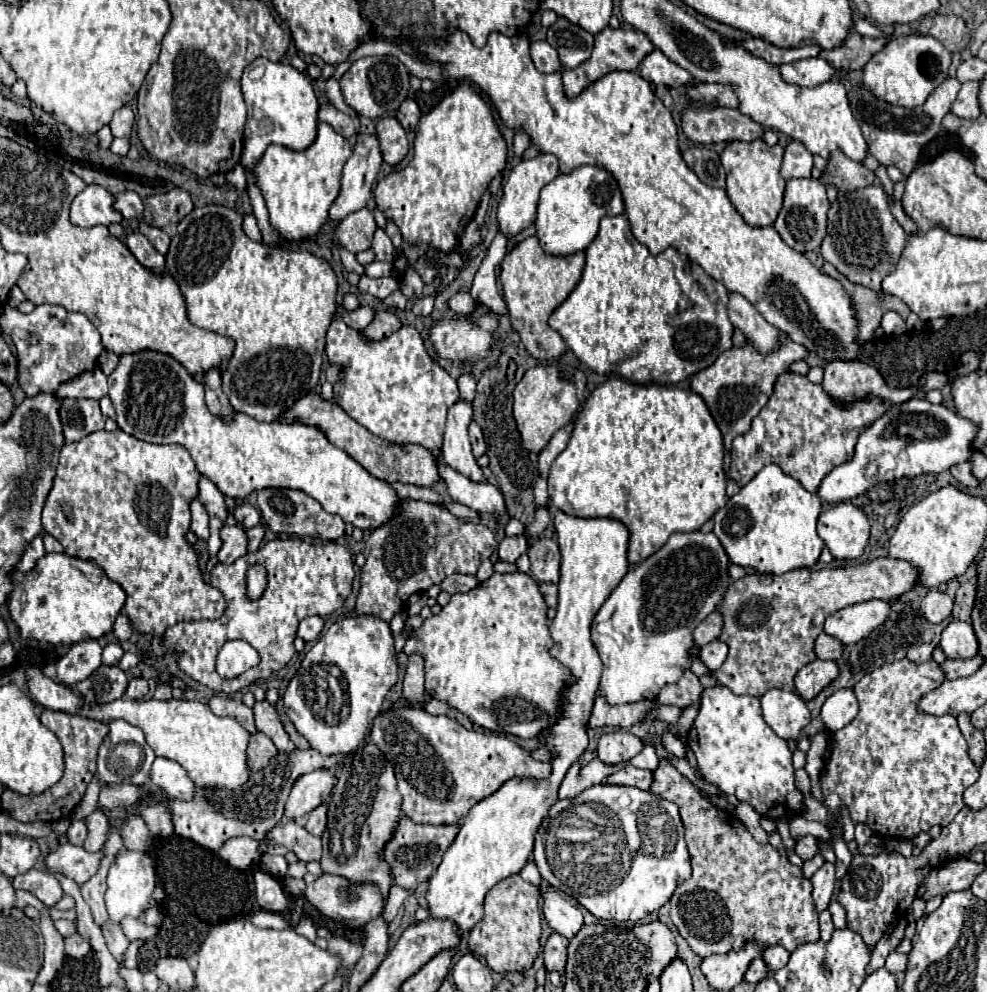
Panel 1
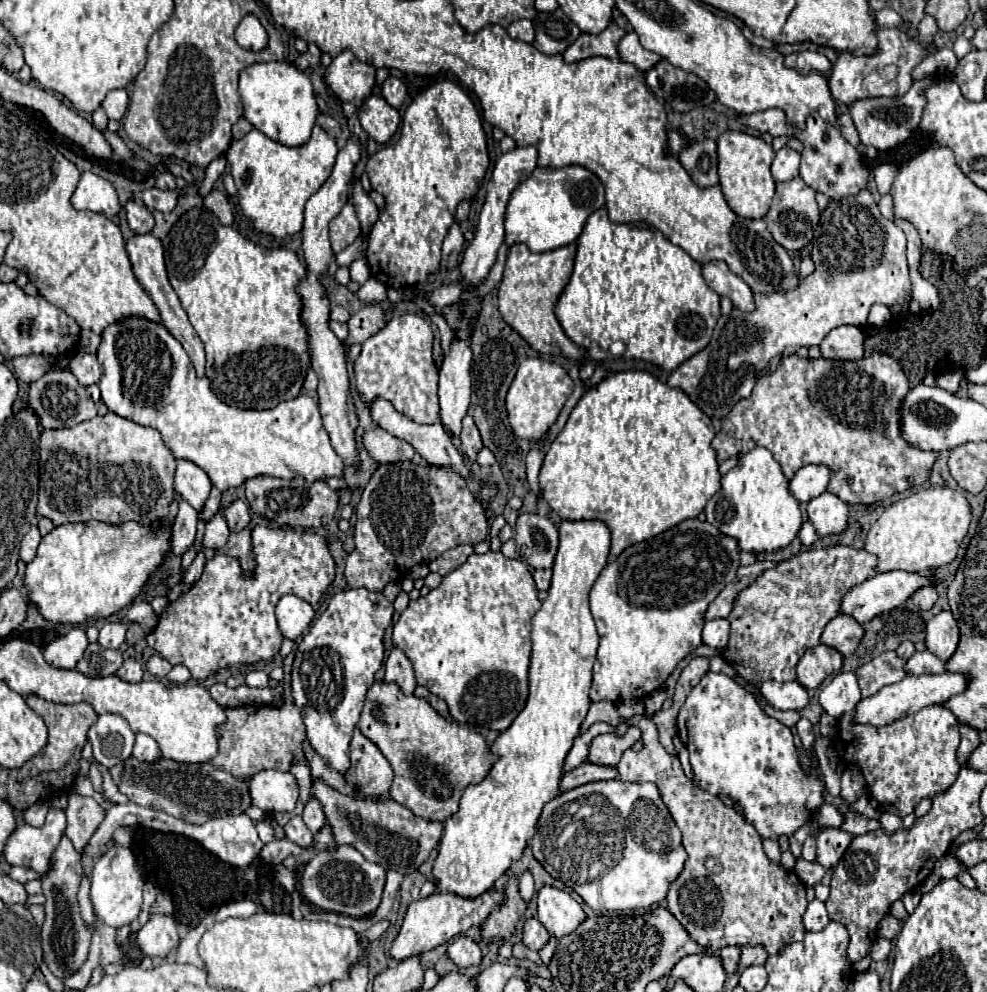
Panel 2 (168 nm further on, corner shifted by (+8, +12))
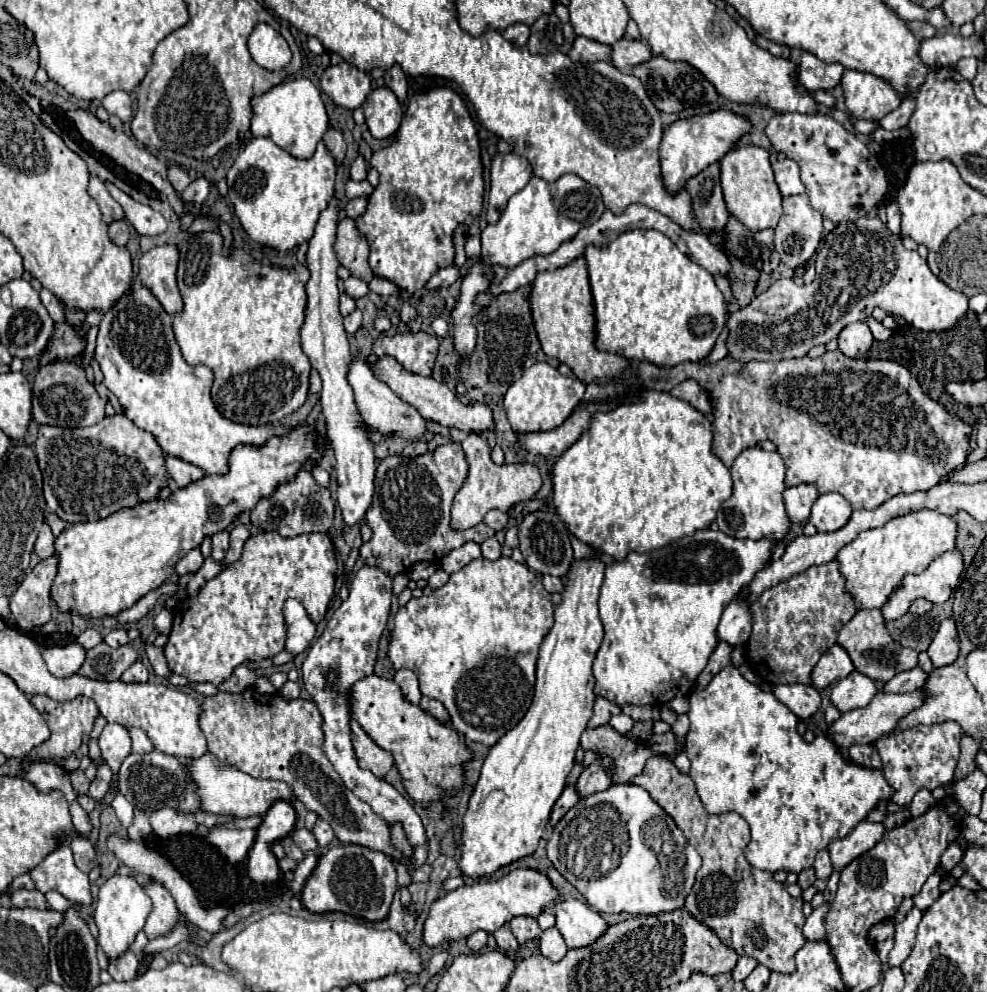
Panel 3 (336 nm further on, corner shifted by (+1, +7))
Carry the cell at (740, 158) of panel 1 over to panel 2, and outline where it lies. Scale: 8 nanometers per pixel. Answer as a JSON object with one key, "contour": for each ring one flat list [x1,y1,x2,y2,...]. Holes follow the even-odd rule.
{"contour":[[727,130,717,140,717,154,721,178,719,186,731,210,741,218,763,218,775,196,775,180,771,176,771,162,775,156,773,146,767,144,763,138]]}

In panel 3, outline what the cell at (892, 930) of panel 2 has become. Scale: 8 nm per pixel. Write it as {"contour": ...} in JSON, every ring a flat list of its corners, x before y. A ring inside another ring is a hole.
{"contour":[[882,921,880,925,874,925,874,927,868,931,868,939,870,939,872,943,880,943,880,941,892,937,892,935,894,935,894,923,892,923,892,921]]}

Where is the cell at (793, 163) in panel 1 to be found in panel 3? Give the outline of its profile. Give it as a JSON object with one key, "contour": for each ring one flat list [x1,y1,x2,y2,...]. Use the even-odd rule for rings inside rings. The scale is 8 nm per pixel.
{"contour":[[784,159,784,161,776,161,772,165,774,175,776,175,776,183,778,189,784,197,788,195,796,195,796,193,804,193,804,185,800,181,800,169,798,163,792,159]]}

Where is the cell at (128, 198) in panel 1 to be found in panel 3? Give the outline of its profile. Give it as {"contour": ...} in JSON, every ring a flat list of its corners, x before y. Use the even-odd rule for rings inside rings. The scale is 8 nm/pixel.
{"contour":[[198,177,186,187,186,191,182,193,182,199,190,203,202,203,206,201,208,193,210,193,210,181,206,177]]}

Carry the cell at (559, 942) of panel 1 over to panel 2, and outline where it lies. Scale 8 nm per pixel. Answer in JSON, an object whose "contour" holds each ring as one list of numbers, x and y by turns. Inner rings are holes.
{"contour":[[537,918,525,920,525,924,523,924,523,944,527,948,541,950,549,942,549,938,551,938,551,934,547,932,547,928]]}

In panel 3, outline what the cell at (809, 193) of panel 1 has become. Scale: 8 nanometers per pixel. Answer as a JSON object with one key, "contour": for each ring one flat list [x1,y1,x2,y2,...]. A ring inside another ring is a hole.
{"contour":[[808,195,786,197,784,215,774,229,780,261,790,269,802,267,816,253,822,235,822,215,810,207]]}

